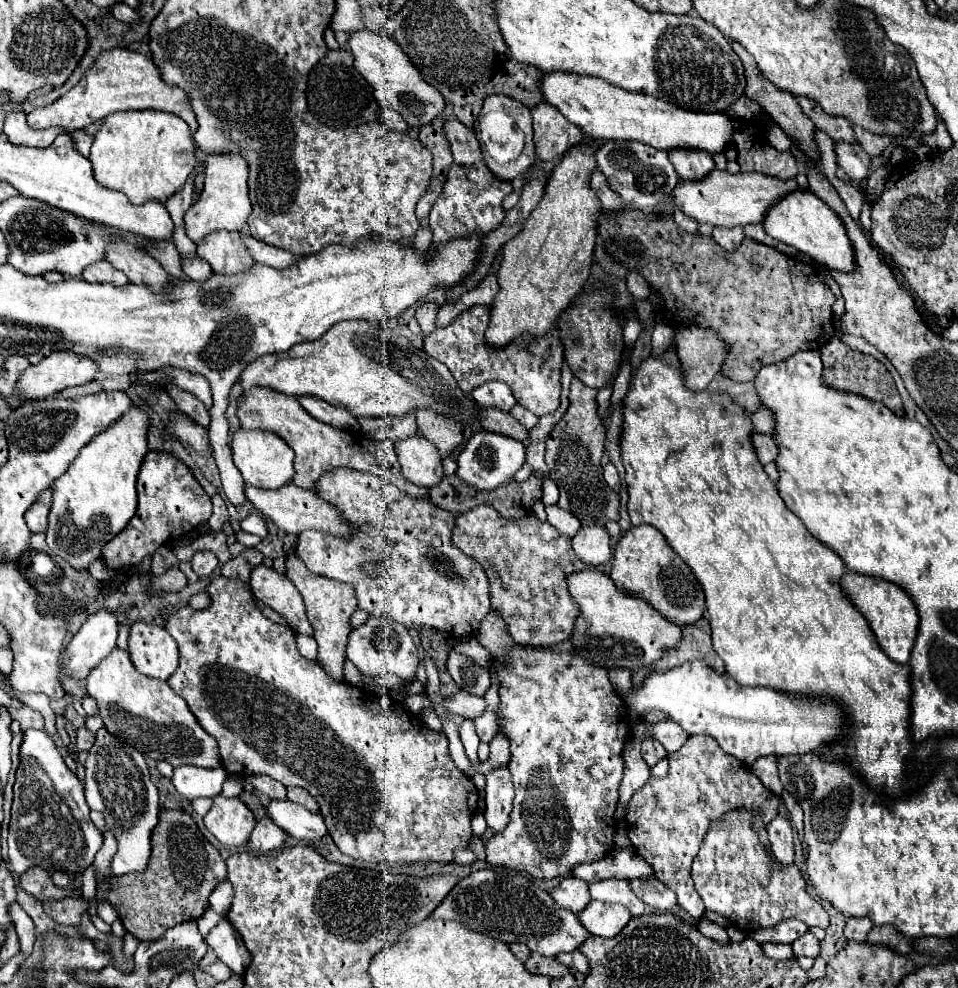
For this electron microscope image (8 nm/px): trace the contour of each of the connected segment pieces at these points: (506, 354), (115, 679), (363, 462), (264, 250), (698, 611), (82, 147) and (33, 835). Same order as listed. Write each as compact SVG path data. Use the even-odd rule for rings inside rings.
M473 305L463 311L451 325L443 329L435 329L429 337L425 337L425 351L427 355L435 357L443 365L449 367L451 375L459 383L463 391L471 391L479 383L485 381L505 381L517 403L525 409L533 411L537 417L547 413L555 413L559 407L559 393L561 393L561 365L563 365L563 343L559 339L559 331L555 327L553 337L535 337L523 335L515 339L515 343L507 347L491 347L485 343L487 323L491 319L491 305Z
M115 647L95 669L91 669L85 679L85 689L97 701L99 717L103 719L105 729L143 755L165 759L173 767L187 763L215 769L221 765L215 739L211 739L199 723L195 723L185 699L175 695L167 683L141 675L131 663L129 651Z
M251 387L243 391L243 395L237 399L237 417L241 421L241 429L251 431L271 431L277 433L281 439L287 439L287 445L295 451L295 477L293 483L303 489L311 489L313 483L319 479L319 475L335 469L335 467L351 467L357 471L373 473L385 479L387 483L395 485L401 479L405 479L397 463L395 445L391 441L369 441L363 439L359 433L341 431L335 427L329 427L327 423L321 423L313 419L291 395L283 395L269 387Z
M241 233L241 235L243 235L243 241L247 243L247 249L251 251L251 255L255 255L255 259L259 263L263 263L263 265L281 269L281 267L293 267L299 261L297 255L293 255L293 253L289 253L285 249L277 249L277 247L267 245L263 241L257 241L255 237L249 237L245 233Z
M651 525L631 527L617 541L611 579L619 591L641 597L675 625L689 625L703 617L705 595L699 581L695 579L693 571L683 563L683 559L675 551L671 551L665 537Z
M75 131L73 135L73 143L75 143L75 149L83 155L83 157L89 157L89 147L93 143L93 135L85 133L85 131Z
M27 729L23 731L23 743L19 753L19 771L15 775L13 787L13 807L11 807L11 823L9 823L9 861L15 871L21 875L29 867L39 865L53 871L67 871L69 875L77 871L85 871L99 851L103 837L99 835L97 827L89 819L89 807L85 803L83 785L79 779L67 769L63 757L59 755L53 739L45 731Z

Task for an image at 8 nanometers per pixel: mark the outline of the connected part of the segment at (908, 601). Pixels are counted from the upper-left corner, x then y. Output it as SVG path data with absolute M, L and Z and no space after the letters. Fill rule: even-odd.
M847 571L843 575L841 585L843 585L845 593L849 595L849 599L853 601L853 605L869 621L869 625L877 637L877 643L881 645L885 655L899 665L907 665L913 643L917 639L917 627L919 627L919 613L917 613L913 599L909 597L909 593L899 589L899 585L895 585L891 581L885 581L879 577L859 575L853 571Z

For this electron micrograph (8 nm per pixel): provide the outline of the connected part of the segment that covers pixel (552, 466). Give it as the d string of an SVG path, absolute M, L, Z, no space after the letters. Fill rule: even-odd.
M577 377L571 381L569 409L553 427L545 453L549 477L561 491L557 505L573 513L581 525L605 525L607 521L619 521L619 493L613 491L603 479L601 457L605 451L605 427L597 417L595 397L595 389L585 387Z

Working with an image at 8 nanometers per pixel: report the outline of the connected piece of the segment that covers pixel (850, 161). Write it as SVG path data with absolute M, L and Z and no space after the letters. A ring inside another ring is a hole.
M839 143L835 145L837 153L837 163L839 167L849 175L851 181L865 181L871 175L871 157L859 147L859 145L849 145L849 143Z

